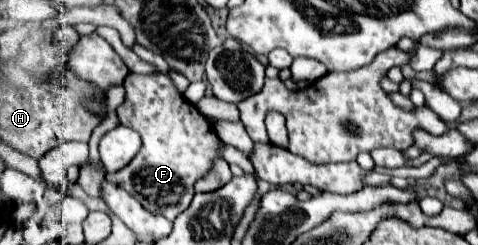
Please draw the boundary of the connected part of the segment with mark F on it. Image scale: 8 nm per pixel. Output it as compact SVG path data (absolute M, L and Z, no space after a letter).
M131 72L123 86L127 96L117 108L119 124L139 132L143 146L123 170L107 174L107 182L127 190L147 210L187 210L195 196L195 182L201 180L213 166L213 160L221 156L221 138L197 106L185 100L167 74L143 76Z

